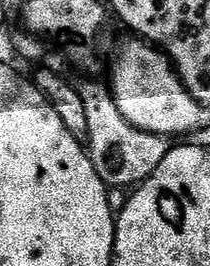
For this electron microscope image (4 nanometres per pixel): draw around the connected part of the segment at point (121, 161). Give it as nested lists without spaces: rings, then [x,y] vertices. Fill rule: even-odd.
[[[79,81],[77,88],[80,92],[80,100],[84,100],[84,113],[88,120],[88,133],[85,141],[88,143],[88,153],[100,180],[108,188],[114,188],[114,186],[137,188],[141,186],[143,182],[150,179],[152,172],[156,172],[156,168],[160,168],[164,156],[168,156],[168,152],[172,149],[171,139],[161,134],[144,132],[140,128],[128,124],[128,120],[124,120],[124,116],[120,116],[120,108],[116,108],[109,85],[102,83],[101,86],[98,82]]]

